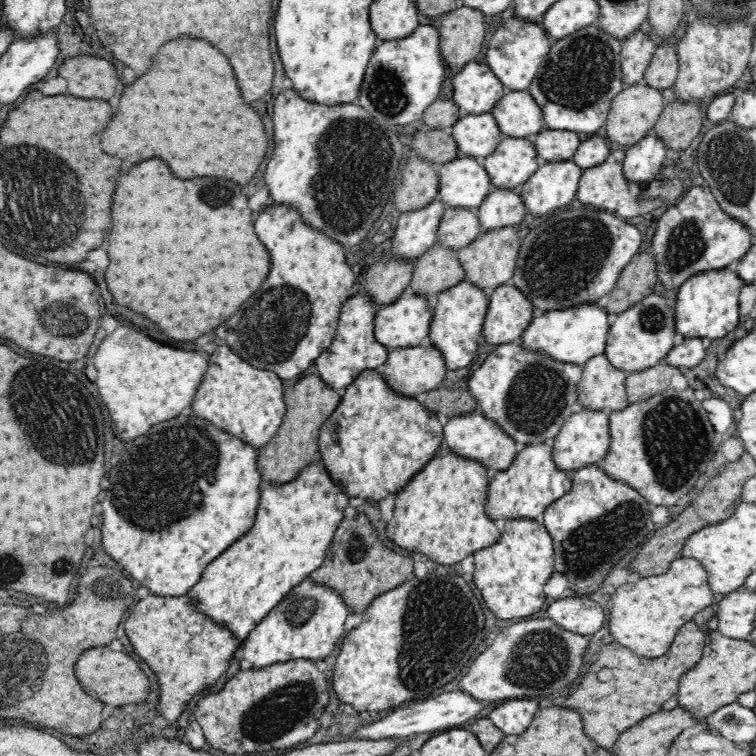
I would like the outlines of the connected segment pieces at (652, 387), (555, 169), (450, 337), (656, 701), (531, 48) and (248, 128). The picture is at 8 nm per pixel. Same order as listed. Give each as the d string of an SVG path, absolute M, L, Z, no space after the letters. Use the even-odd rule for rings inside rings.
M660 362L640 372L627 373L626 396L629 404L648 400L669 387L670 379L679 372L669 364Z
M573 159L545 162L517 191L527 212L544 216L576 203L582 173Z
M465 279L437 296L427 343L433 344L442 353L448 370L460 370L474 360L473 354L476 354L482 339L489 294Z
M692 621L687 622L676 633L676 640L672 640L668 652L656 658L632 654L628 648L616 644L616 641L604 645L598 652L596 664L584 672L582 684L570 694L564 706L578 710L590 739L600 744L602 749L612 751L624 730L662 710L662 704L676 694L680 678L702 658L706 644L704 635L701 626ZM604 668L612 668L612 680L600 680L600 672L604 672Z
M513 16L494 32L489 41L486 63L506 91L528 90L532 78L547 59L551 45L546 30L542 31L537 23L526 23Z
M178 38L160 48L150 72L124 88L116 118L112 118L102 132L102 148L104 152L116 154L132 164L158 156L172 168L172 174L182 180L196 176L218 176L246 186L266 156L268 138L260 116L242 100L228 58L206 40Z

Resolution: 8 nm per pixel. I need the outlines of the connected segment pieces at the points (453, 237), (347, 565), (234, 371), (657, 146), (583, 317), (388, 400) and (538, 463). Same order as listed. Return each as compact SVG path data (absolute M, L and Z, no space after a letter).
M446 207L437 230L437 242L444 248L458 251L481 234L477 209Z
M364 514L343 519L338 526L330 550L320 568L309 574L315 584L334 588L352 612L366 611L376 596L392 588L398 588L413 576L414 561L410 556L400 556L380 544L376 530Z
M222 346L210 356L208 372L204 374L204 382L196 392L192 408L198 418L212 422L216 428L243 440L252 448L260 449L276 436L282 424L287 409L284 400L286 385L275 372L254 368L230 348Z
M656 134L626 148L623 160L624 176L638 184L649 183L656 178L661 166L667 159L668 148Z
M596 302L550 310L532 319L520 341L526 350L545 354L558 362L583 366L592 356L598 356L605 351L608 331L611 327L608 325L607 315L607 312Z
M366 368L347 386L338 406L319 430L321 462L330 473L330 479L342 487L350 499L362 498L378 503L389 494L397 495L416 476L418 470L422 470L432 460L436 450L444 443L443 425L444 421L435 412L425 408L420 398L397 394L377 369Z
M551 442L528 444L520 448L510 467L496 472L487 495L486 513L492 520L510 520L514 518L531 518L539 520L543 513L562 496L568 495L572 486L572 475L560 471L553 459Z

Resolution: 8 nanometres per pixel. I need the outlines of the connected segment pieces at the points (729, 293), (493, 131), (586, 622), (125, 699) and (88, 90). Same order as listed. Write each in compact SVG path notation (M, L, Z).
M733 266L720 271L697 273L680 286L675 300L675 329L678 339L724 338L739 324L739 296L745 284Z
M491 112L468 114L449 129L456 141L460 156L471 156L483 161L490 156L504 138Z
M562 597L550 604L548 619L570 632L591 636L606 624L602 606L588 597Z
M108 646L86 649L75 661L75 675L83 689L105 705L136 704L146 700L150 692L150 680L136 659L122 650L114 651Z
M96 56L66 59L60 65L60 76L68 82L68 92L80 98L108 100L116 94L118 78L114 66Z

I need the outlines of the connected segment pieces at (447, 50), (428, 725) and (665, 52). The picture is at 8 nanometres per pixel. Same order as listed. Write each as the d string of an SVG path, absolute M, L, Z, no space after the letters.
M460 5L458 9L448 12L440 17L439 45L440 53L449 71L464 69L482 50L486 30L484 27L484 15L480 11Z
M462 690L456 692L448 692L448 694L440 694L432 700L424 700L420 704L409 705L408 708L401 708L395 710L391 715L382 717L379 721L367 724L365 727L358 729L353 735L353 739L408 739L417 734L424 734L424 732L442 732L450 729L450 726L462 724L470 718L477 719L480 712L484 710L487 702L476 700L472 695Z
M664 43L655 49L654 57L650 60L642 82L656 90L670 91L678 72L677 50L672 45Z

